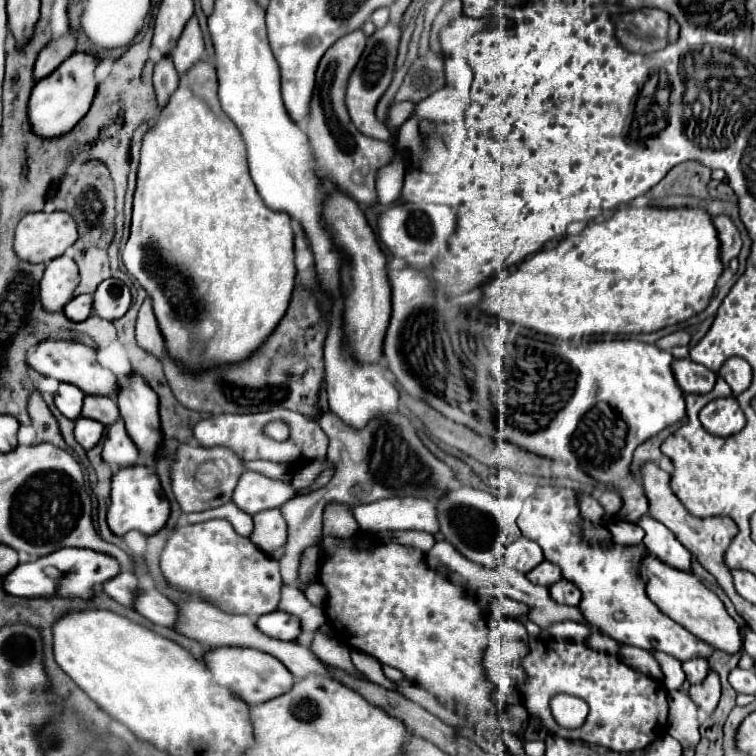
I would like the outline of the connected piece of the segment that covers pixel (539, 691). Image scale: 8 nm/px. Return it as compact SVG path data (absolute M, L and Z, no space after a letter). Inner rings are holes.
M540 638L534 640L522 666L530 676L528 684L518 690L522 704L528 714L536 714L552 734L598 744L614 752L634 752L646 748L656 734L662 734L668 726L668 692L664 684L626 666L618 656L600 654L586 644ZM560 692L582 698L588 704L588 718L580 728L562 728L552 718L550 700Z

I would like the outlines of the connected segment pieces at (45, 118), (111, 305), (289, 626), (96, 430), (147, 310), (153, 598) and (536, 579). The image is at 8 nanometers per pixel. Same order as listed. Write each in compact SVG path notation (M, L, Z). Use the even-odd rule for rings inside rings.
M76 52L68 60L64 60L48 78L36 82L28 102L28 118L30 126L34 128L34 134L38 134L40 138L60 138L68 134L86 116L96 92L96 64L96 58Z
M108 278L106 282L98 284L92 302L92 314L102 320L118 320L130 308L130 290L122 280Z
M270 612L270 614L262 614L262 618L258 618L256 628L276 640L296 640L300 636L300 622L286 614L286 612Z
M78 418L74 434L76 434L76 442L84 450L92 450L100 442L100 438L104 434L104 426L94 422L94 420L88 420L88 418Z
M146 298L140 312L138 312L138 322L136 322L136 340L140 348L150 352L152 356L160 358L166 352L166 342L162 336L162 330L158 326L158 320L152 310L152 298Z
M156 588L140 590L138 598L134 600L134 608L158 626L174 628L174 622L178 620L178 606L170 602L164 594L160 594Z
M540 562L534 570L530 570L526 574L526 578L534 584L540 584L540 586L552 586L556 584L558 580L562 580L562 574L560 574L560 568L554 566L552 562Z

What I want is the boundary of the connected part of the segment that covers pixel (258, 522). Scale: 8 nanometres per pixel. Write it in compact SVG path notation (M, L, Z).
M278 508L254 514L254 530L250 534L250 542L254 542L254 546L270 556L286 544L286 522Z

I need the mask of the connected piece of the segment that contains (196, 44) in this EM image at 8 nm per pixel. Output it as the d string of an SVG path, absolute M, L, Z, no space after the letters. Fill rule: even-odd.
M192 16L190 22L186 24L186 30L182 32L182 36L178 38L172 50L172 60L178 74L184 74L192 64L196 64L202 58L202 52L204 52L202 32L200 32L196 16Z

